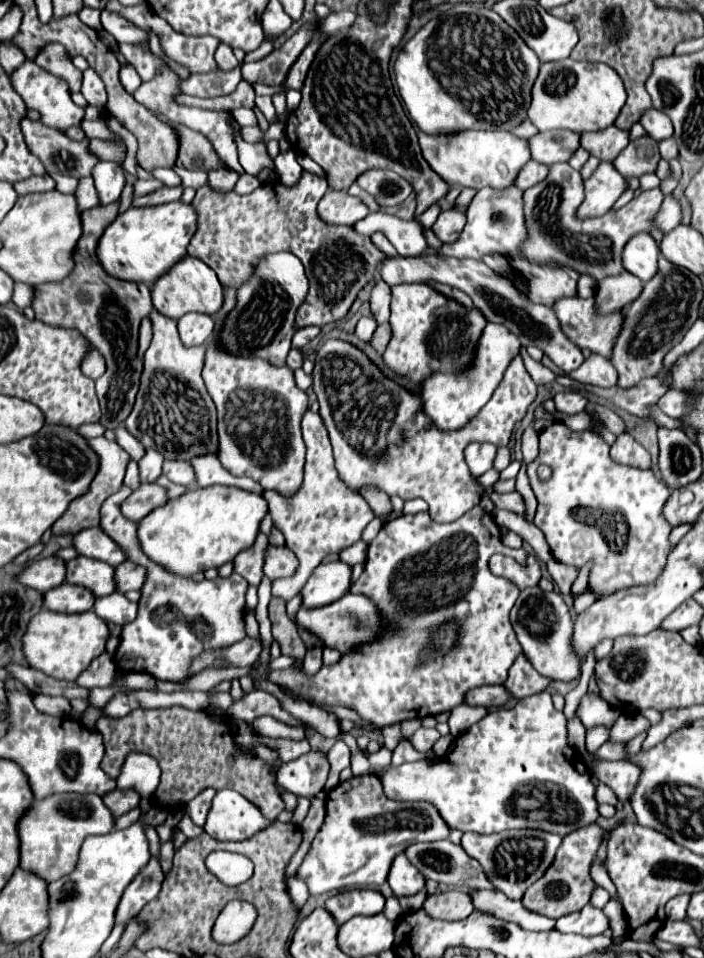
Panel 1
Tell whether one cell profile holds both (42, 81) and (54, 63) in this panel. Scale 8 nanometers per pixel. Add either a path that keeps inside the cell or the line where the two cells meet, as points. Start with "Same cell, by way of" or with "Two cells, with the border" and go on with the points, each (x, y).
Two cells, with the border (35, 60), (35, 63), (37, 65), (40, 65), (43, 69), (46, 69), (49, 73), (52, 73), (57, 77), (63, 78), (68, 83), (71, 92)

